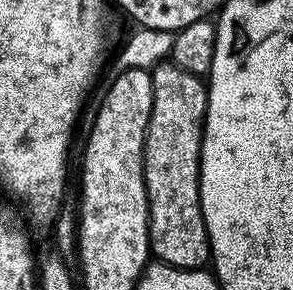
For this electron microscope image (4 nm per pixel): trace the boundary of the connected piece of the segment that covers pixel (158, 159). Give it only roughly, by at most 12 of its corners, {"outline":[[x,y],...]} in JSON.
{"outline":[[154,67],[142,171],[150,253],[211,261],[200,200],[207,83]]}

